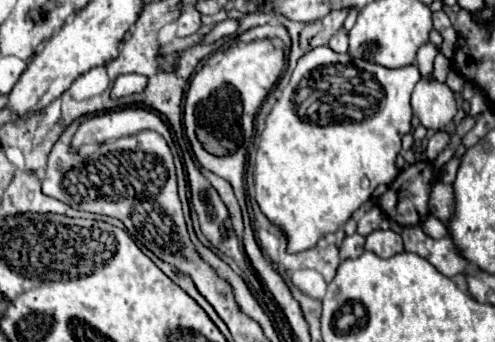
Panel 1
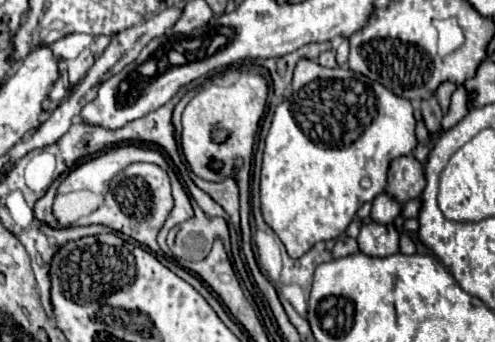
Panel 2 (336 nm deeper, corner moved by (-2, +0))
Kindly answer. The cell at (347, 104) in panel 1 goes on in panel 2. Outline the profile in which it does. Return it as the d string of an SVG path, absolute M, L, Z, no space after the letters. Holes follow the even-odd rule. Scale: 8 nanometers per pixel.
M314 60L298 62L292 80L292 96L276 108L266 136L260 182L264 222L284 242L292 258L302 256L320 240L338 238L356 216L356 210L384 192L388 164L398 156L410 154L418 144L414 124L410 100L394 96L382 84L350 68L324 68ZM362 178L370 180L370 188L360 186Z

